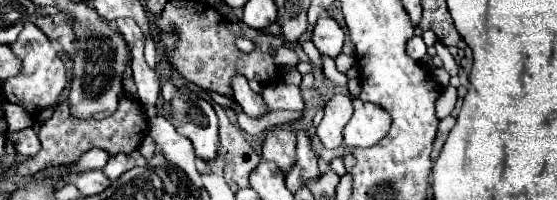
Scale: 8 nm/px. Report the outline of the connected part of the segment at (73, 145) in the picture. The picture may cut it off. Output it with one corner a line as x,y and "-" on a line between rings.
122,97
118,103
118,109
114,111
114,117
108,117
104,121
74,121
74,117
70,115
70,105
68,101
62,101
56,105
54,115
50,119
46,119
40,127
40,143
42,149
34,155
24,159
18,167
16,167
16,175
20,177
32,177
40,171
52,169
52,167
60,167
60,165
68,165
74,163
84,151
88,149
104,149
110,155
118,155
118,153
132,153
138,149
138,145
142,143
142,139
148,133
148,121
142,115
144,107
140,101
134,101
130,97

